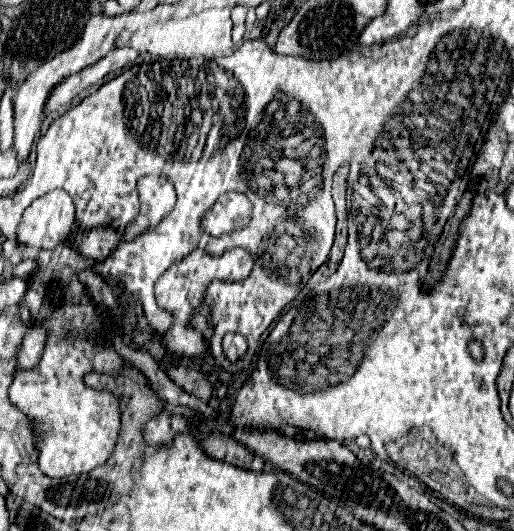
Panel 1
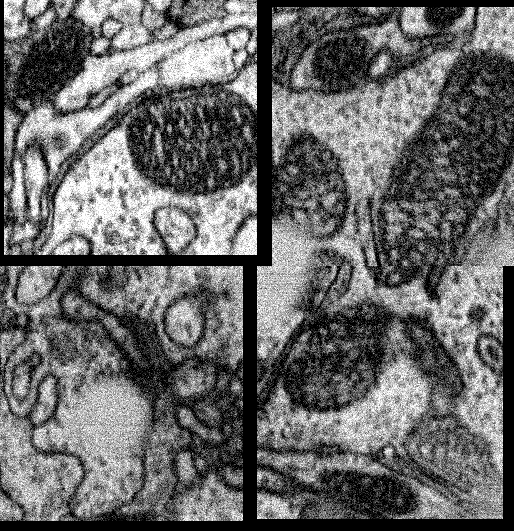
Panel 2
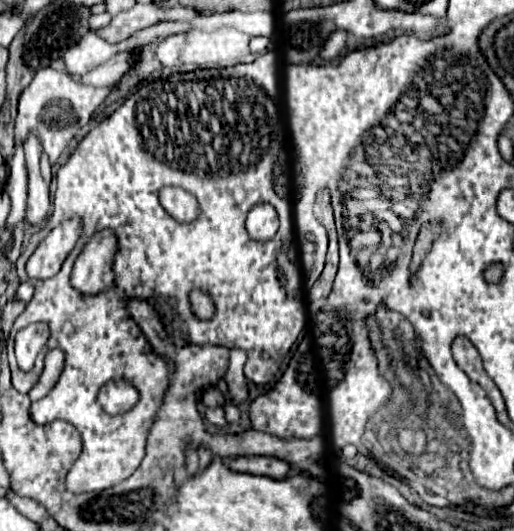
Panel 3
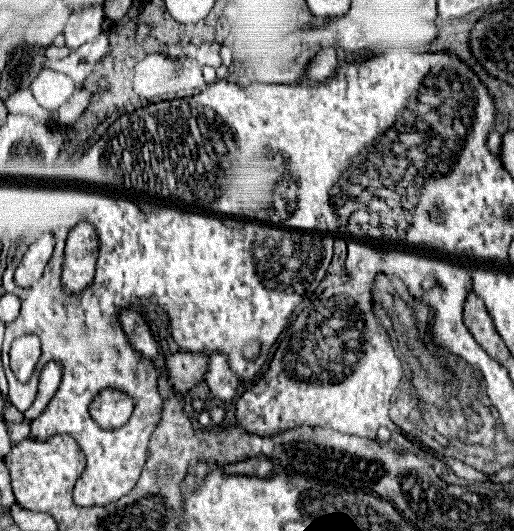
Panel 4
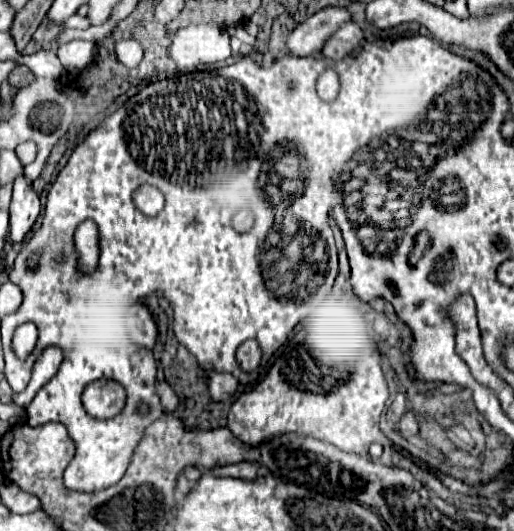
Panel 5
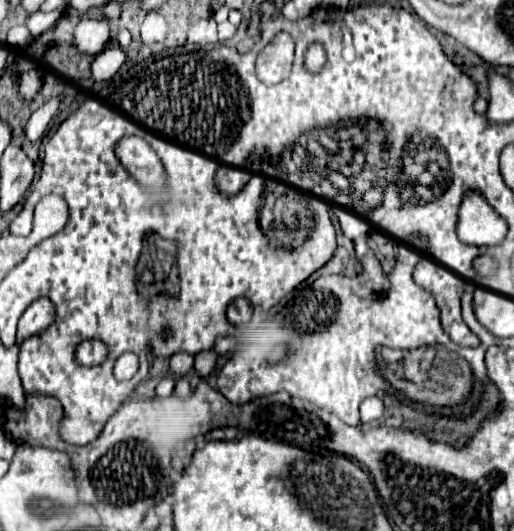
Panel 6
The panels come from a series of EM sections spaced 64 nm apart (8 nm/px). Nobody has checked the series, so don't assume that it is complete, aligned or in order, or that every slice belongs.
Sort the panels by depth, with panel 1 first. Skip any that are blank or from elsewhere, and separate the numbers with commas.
1, 2, 3, 4, 5, 6

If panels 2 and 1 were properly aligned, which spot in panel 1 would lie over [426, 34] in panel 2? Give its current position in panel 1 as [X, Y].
[415, 8]

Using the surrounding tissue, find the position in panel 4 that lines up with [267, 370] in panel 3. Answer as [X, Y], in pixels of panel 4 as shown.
[252, 365]

